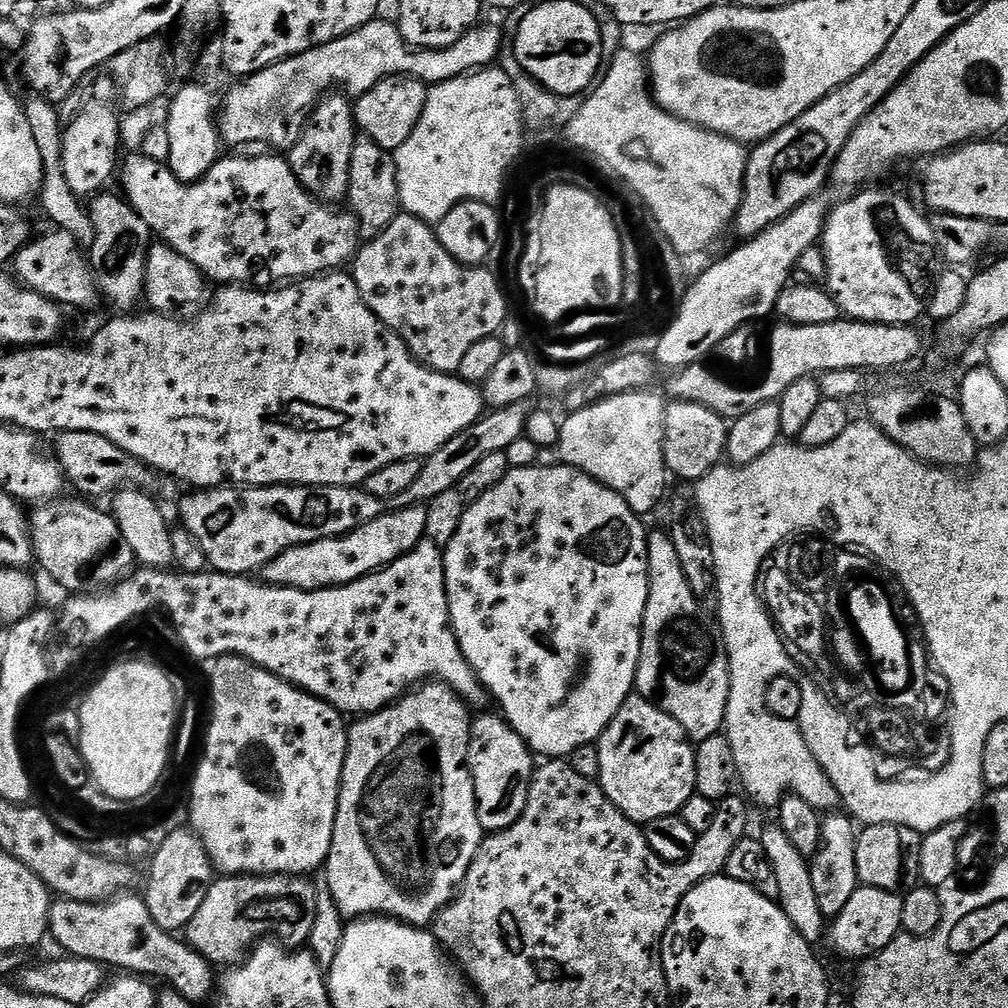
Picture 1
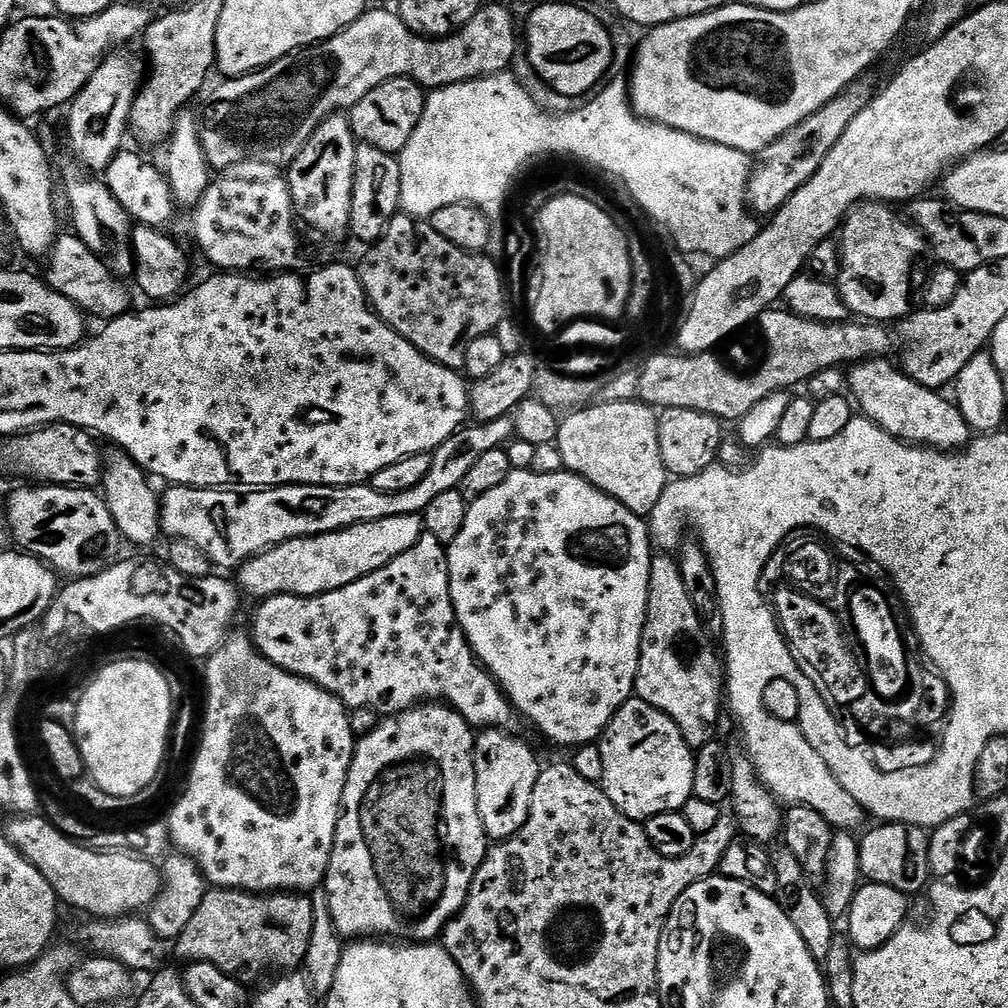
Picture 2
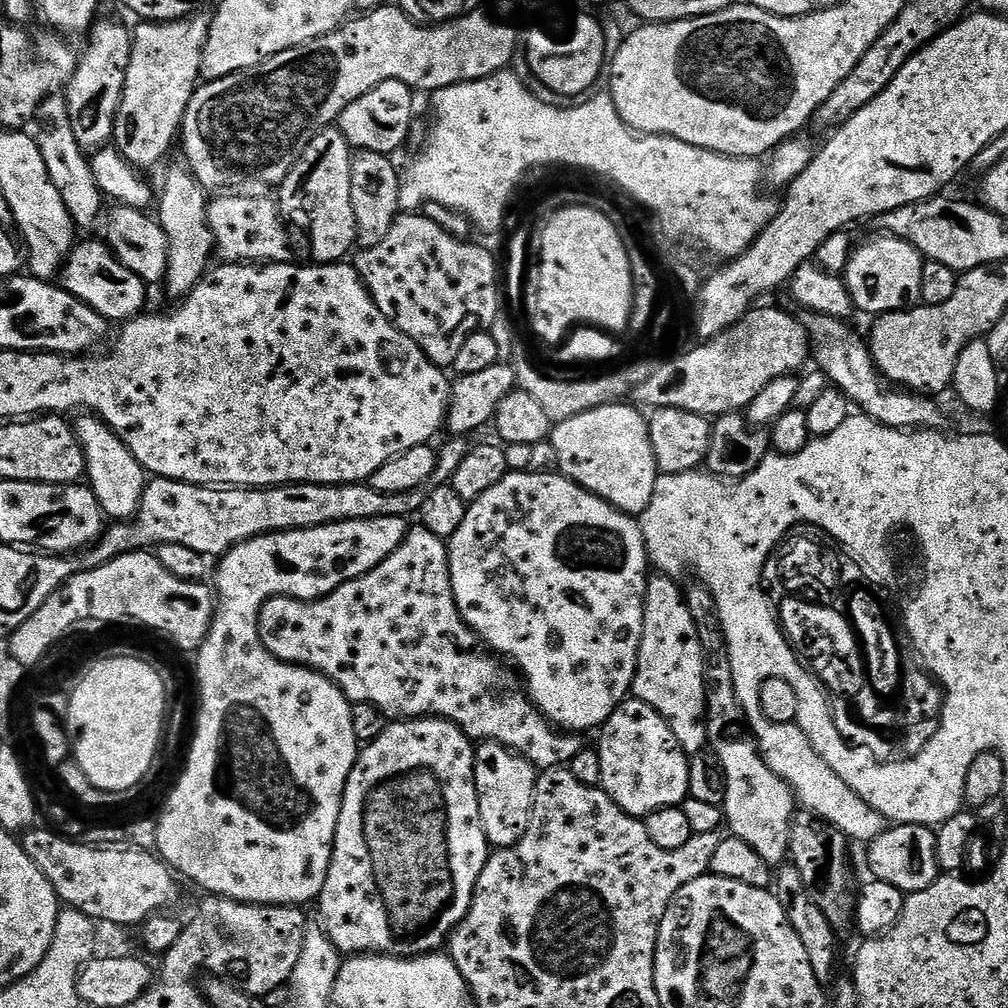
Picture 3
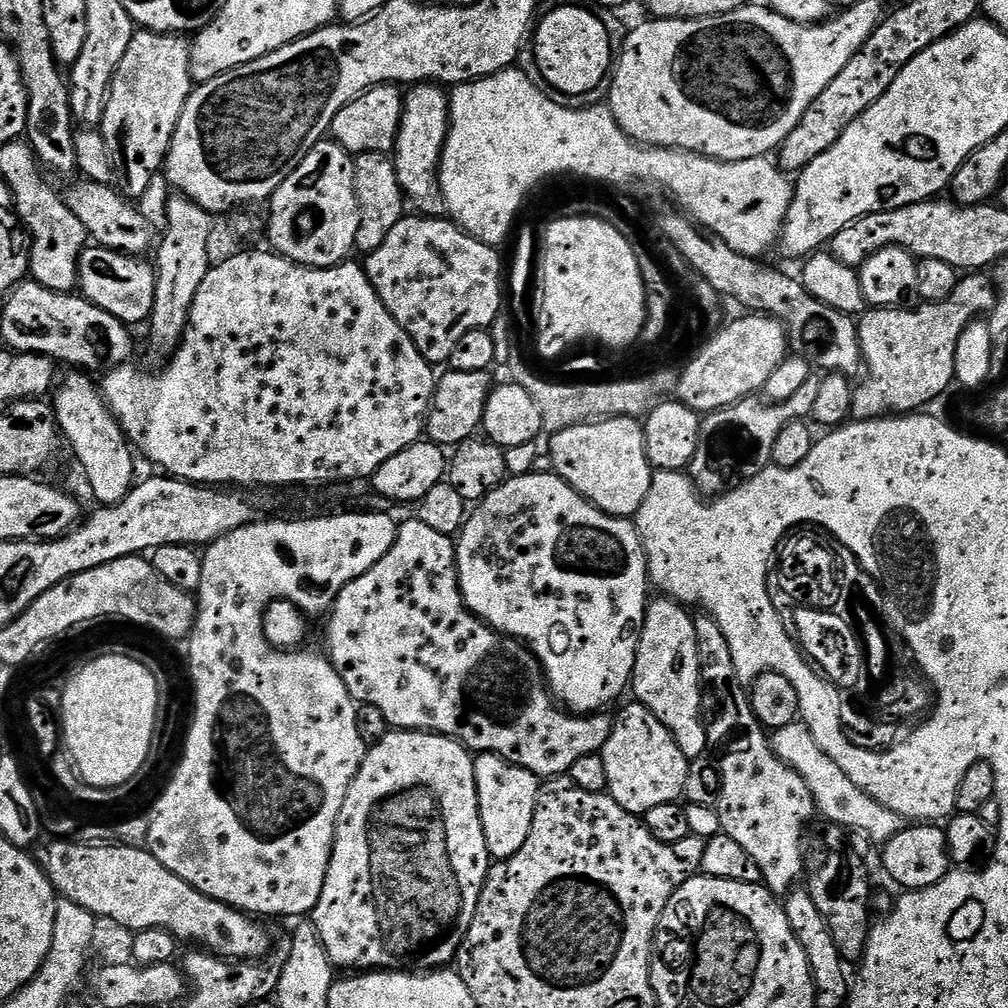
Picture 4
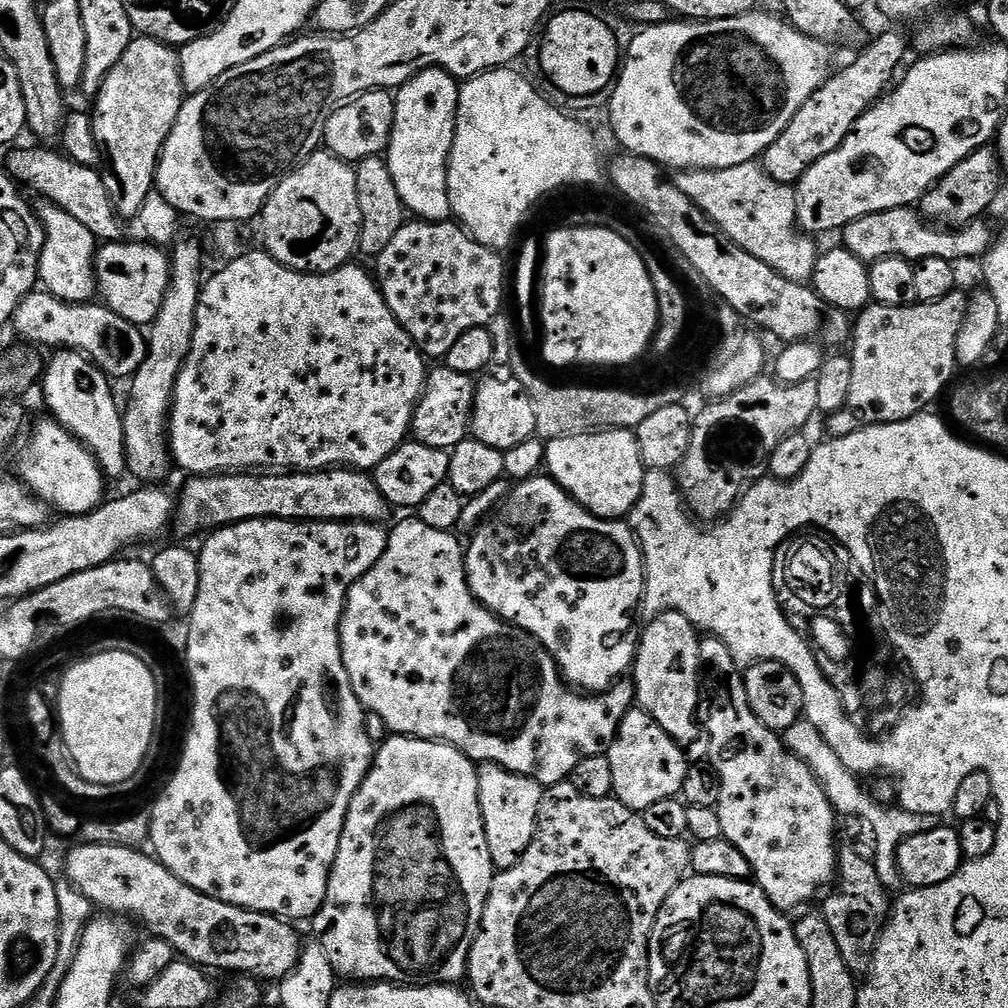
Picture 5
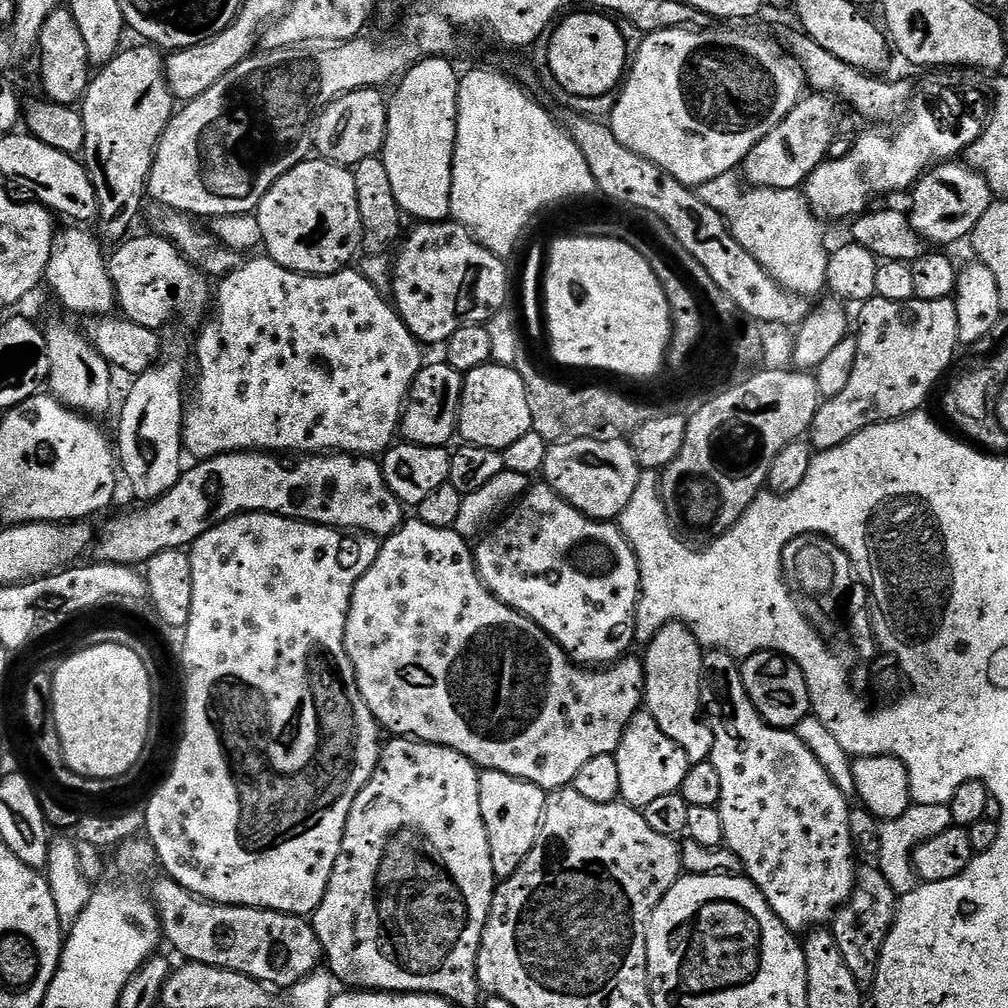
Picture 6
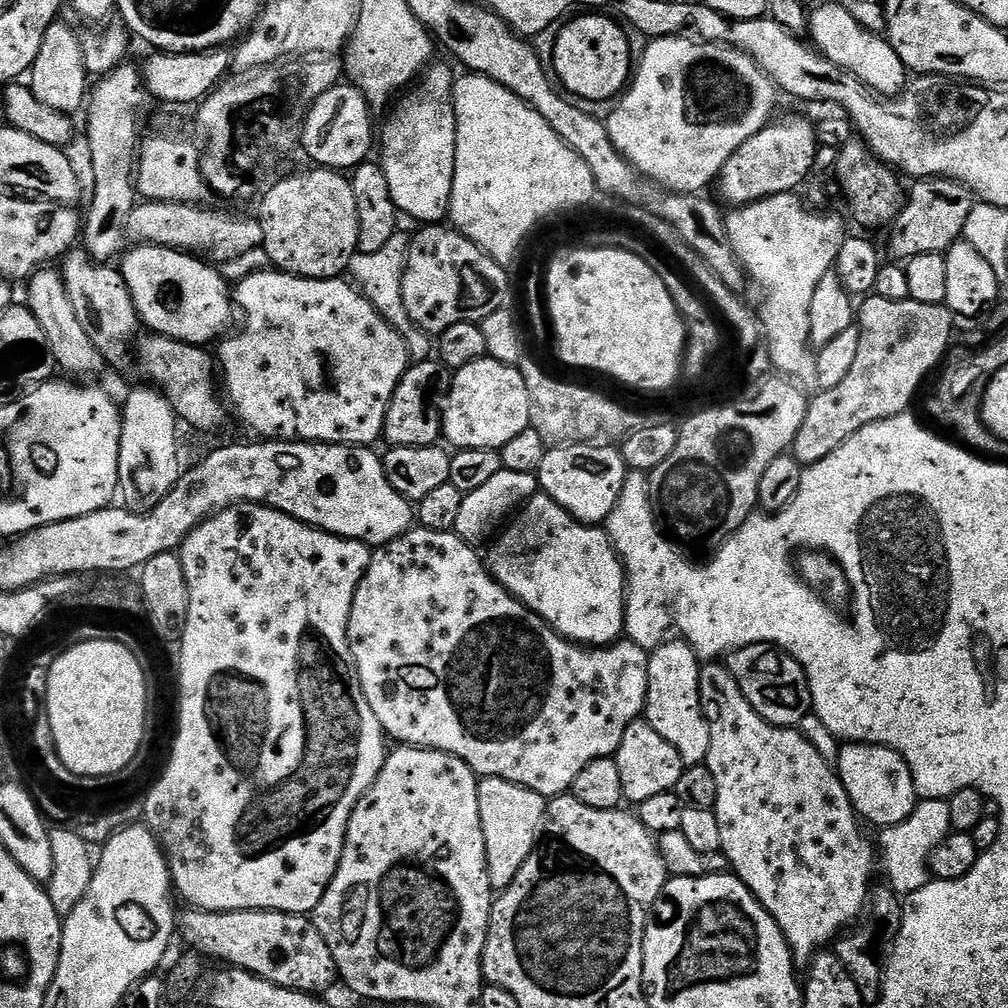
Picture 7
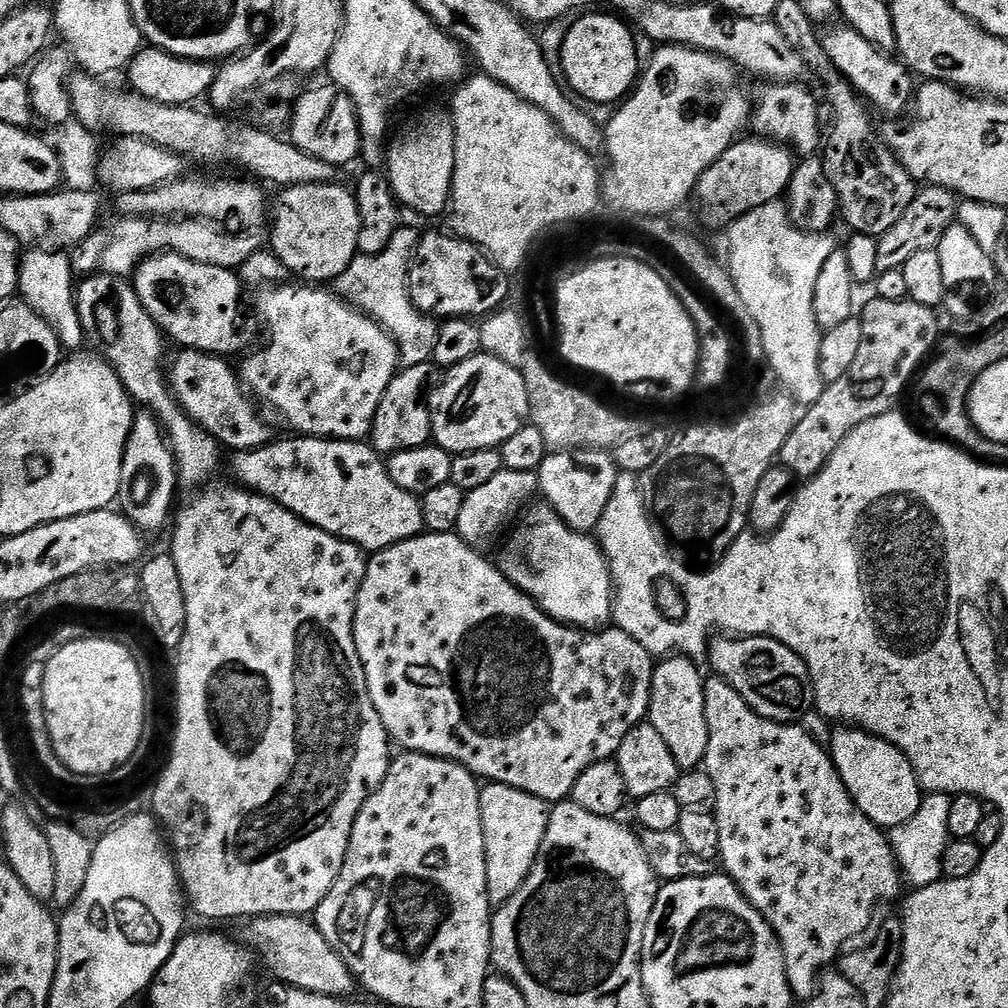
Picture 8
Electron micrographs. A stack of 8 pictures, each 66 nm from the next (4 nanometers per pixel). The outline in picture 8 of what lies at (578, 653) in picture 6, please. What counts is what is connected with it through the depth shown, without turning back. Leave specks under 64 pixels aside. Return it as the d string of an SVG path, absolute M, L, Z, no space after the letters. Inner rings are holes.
M547 502L539 503L533 503L511 529L512 537L498 559L500 571L561 624L589 630L605 627L612 620L614 589L599 543L591 535L568 528Z

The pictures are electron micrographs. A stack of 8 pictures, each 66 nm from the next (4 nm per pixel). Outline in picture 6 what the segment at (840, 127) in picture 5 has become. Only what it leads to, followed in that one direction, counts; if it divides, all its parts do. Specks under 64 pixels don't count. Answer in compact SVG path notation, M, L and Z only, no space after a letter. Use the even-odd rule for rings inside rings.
M808 94L801 98L794 110L790 110L790 114L786 114L786 118L750 150L742 165L743 179L753 188L800 188L819 164L828 159L830 146L838 138L836 107L837 101L831 96Z

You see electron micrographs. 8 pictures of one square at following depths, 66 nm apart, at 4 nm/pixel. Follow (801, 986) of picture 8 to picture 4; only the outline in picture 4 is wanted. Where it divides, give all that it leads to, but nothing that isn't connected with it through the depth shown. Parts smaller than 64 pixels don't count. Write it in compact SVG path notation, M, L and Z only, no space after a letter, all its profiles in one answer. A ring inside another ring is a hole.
M707 614L693 615L692 621L698 642L702 704L710 717L710 723L707 725L708 743L713 749L720 748L721 754L724 755L718 760L722 770L722 798L718 805L720 831L723 835L734 838L734 842L739 842L746 849L746 854L750 854L750 858L758 862L764 887L769 888L774 894L787 894L799 885L796 884L799 880L801 883L806 872L804 827L811 822L812 816L817 815L816 803L802 774L786 766L786 762L782 762L782 758L774 754L769 733L752 709L745 681L740 680L738 670L734 670L734 654L730 642L726 642L726 634L722 634L722 626L718 626L715 618Z

